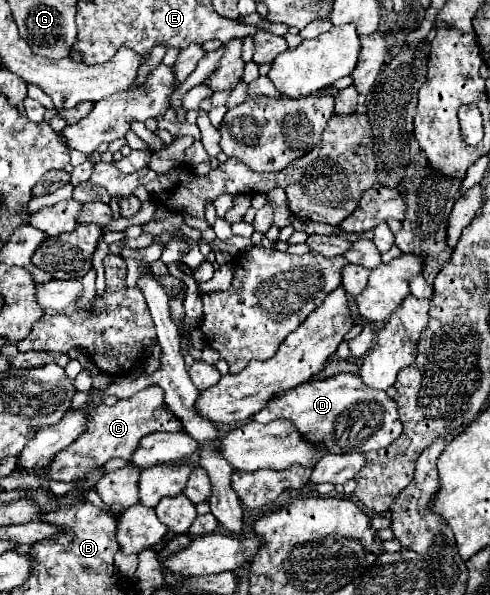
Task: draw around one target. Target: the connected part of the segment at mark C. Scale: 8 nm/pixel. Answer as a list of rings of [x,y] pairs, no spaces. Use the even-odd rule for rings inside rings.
[[[150,386],[150,388],[134,394],[132,398],[118,400],[116,406],[100,404],[90,412],[86,432],[80,434],[66,450],[62,450],[54,456],[54,460],[50,464],[50,476],[54,480],[76,484],[82,478],[86,478],[86,474],[104,466],[112,458],[122,458],[122,460],[130,462],[130,458],[134,456],[134,450],[138,448],[138,442],[144,436],[160,432],[160,430],[166,430],[166,432],[182,430],[182,422],[176,418],[176,414],[164,402],[160,386]]]

